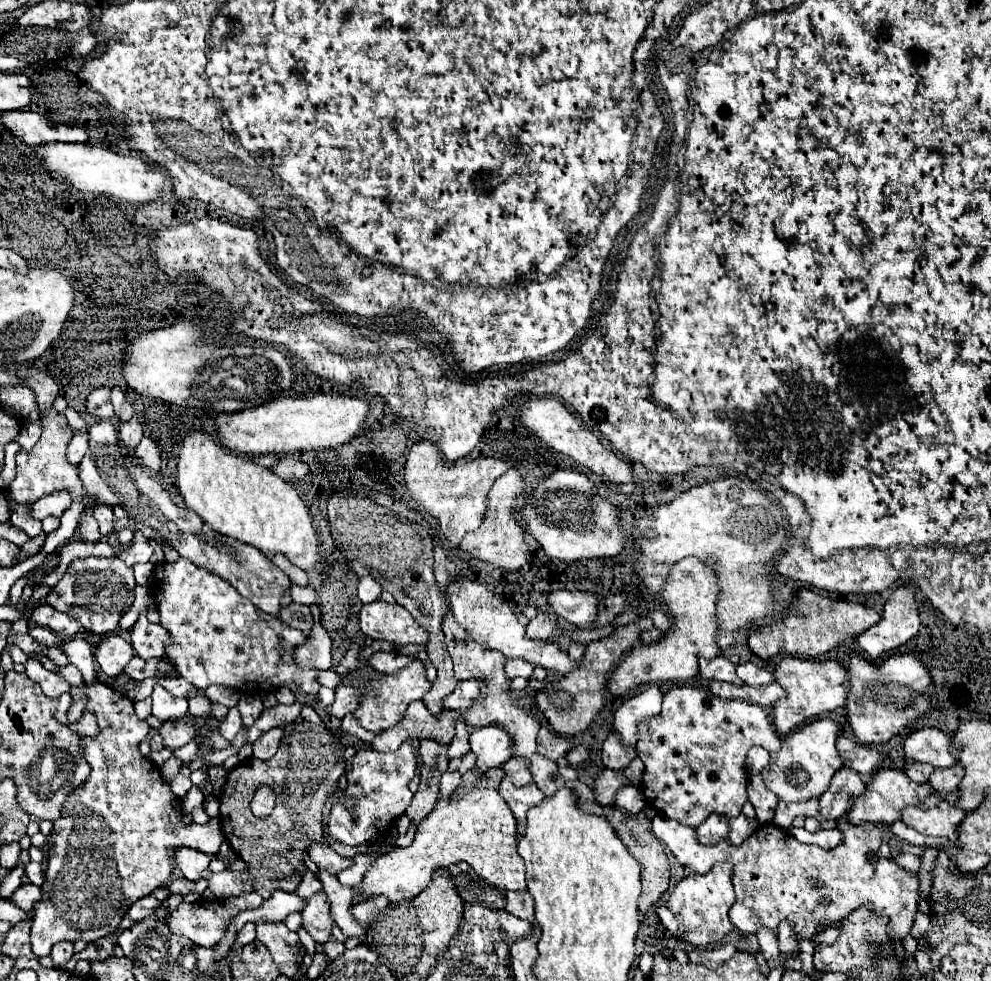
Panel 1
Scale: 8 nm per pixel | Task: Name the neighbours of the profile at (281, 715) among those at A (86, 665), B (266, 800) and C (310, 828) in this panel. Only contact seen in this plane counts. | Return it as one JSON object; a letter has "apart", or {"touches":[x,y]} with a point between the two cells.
{"A":"apart","B":"apart","C":{"touches":[295,718]}}

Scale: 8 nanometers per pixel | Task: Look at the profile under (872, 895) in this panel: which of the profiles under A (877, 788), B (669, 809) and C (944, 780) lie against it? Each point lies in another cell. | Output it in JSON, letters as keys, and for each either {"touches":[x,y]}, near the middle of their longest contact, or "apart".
{"A":{"touches":[862,823]},"B":{"touches":[675,820]},"C":"apart"}

